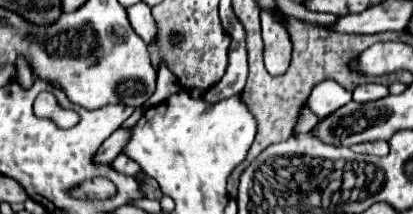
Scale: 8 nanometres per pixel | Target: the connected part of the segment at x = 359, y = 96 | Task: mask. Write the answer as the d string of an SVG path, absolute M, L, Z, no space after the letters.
M362 83L352 91L352 99L356 103L364 103L364 101L374 101L374 99L382 99L389 95L389 89L386 85L378 85L378 83Z

